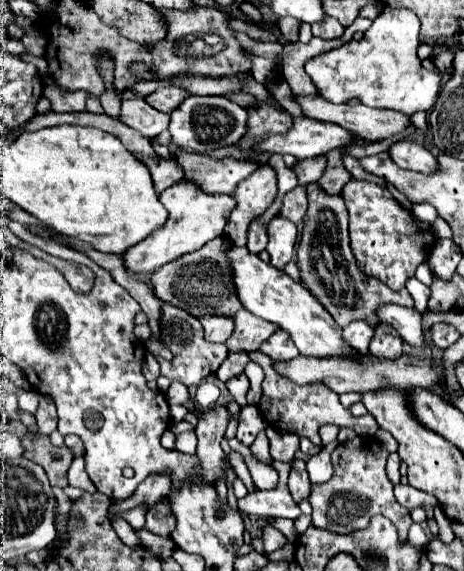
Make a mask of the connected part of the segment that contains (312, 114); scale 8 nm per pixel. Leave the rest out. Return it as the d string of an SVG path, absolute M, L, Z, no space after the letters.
M293 94L293 98L301 106L305 118L315 118L315 120L321 120L321 122L337 124L337 126L345 128L347 132L351 132L353 136L363 138L367 142L377 142L377 140L389 138L389 136L401 132L403 128L407 128L407 124L411 122L411 118L407 114L395 114L395 110L393 112L391 110L375 110L375 108L369 108L369 106L363 106L363 104L357 104L357 106L351 106L351 104L333 104L333 102L327 102L319 94L315 94L315 96Z

